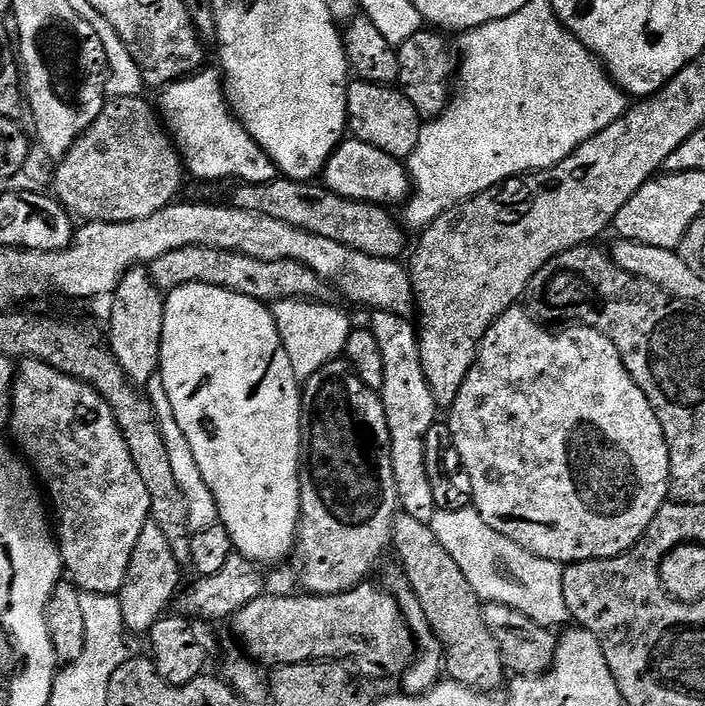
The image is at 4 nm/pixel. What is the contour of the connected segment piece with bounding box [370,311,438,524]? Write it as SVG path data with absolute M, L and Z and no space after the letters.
M373 311L371 316L370 327L374 338L378 338L378 350L382 350L382 366L386 366L386 382L379 394L380 401L386 410L386 422L390 430L390 450L392 451L392 469L396 483L396 499L402 511L410 514L410 518L418 518L418 522L431 524L438 509L434 502L434 486L430 486L430 474L426 474L426 434L432 425L437 423L438 409L434 402L434 394L430 394L426 374L422 374L418 332L412 320L404 320L389 312Z

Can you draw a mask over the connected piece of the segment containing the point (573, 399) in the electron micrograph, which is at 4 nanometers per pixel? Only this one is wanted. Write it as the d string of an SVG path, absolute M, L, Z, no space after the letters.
M523 307L507 308L492 323L490 330L486 330L477 347L474 366L470 374L466 374L466 382L462 382L462 390L458 390L458 398L454 398L446 417L451 447L453 444L460 455L460 464L468 475L470 500L476 512L482 514L482 522L486 522L490 530L498 530L502 538L510 538L510 542L522 546L522 550L561 566L580 564L584 560L605 560L630 551L646 534L650 522L654 522L658 510L670 496L670 450L662 422L658 422L658 414L650 406L646 394L642 394L640 387L632 381L614 342L610 342L606 334L583 326L569 328L572 328L569 332L555 336L541 321L533 320Z

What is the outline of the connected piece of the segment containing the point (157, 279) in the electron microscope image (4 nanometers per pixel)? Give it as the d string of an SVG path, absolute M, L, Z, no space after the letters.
M200 246L170 250L170 254L162 254L162 258L147 265L147 269L148 275L152 277L152 283L164 294L174 291L178 286L205 284L206 286L218 286L222 290L230 290L234 294L242 294L246 298L260 300L269 306L282 300L319 297L316 295L322 288L320 279L309 268L298 262L289 260L262 262L258 258L250 258L246 254Z

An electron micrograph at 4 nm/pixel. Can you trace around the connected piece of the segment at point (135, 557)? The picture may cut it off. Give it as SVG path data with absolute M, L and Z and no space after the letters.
M148 523L142 526L142 534L138 534L138 542L134 546L134 554L130 554L130 566L126 570L126 582L120 587L118 593L122 606L124 627L129 633L141 632L147 634L159 622L160 617L173 607L180 584L181 561L176 559L176 552L166 542L166 534L158 530L158 526Z

